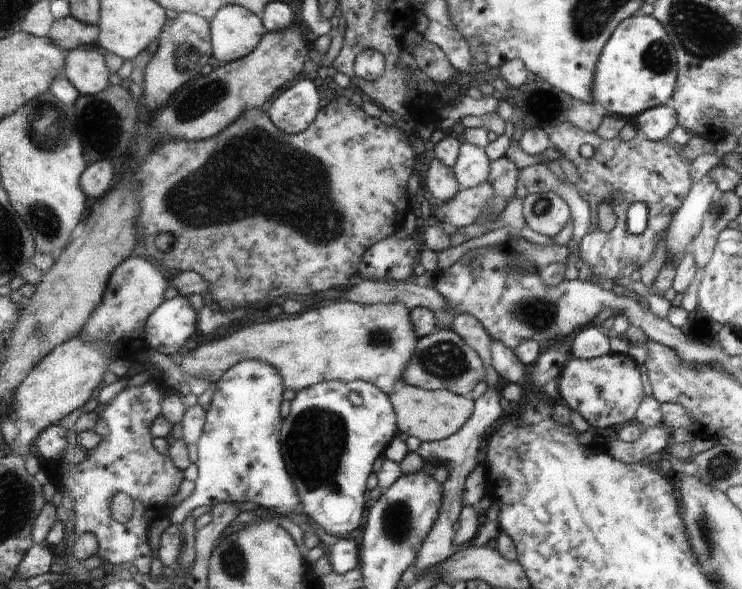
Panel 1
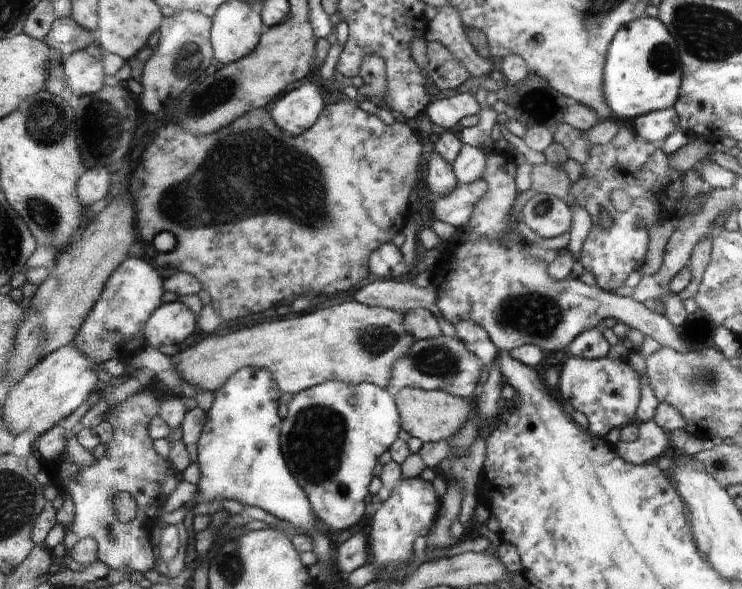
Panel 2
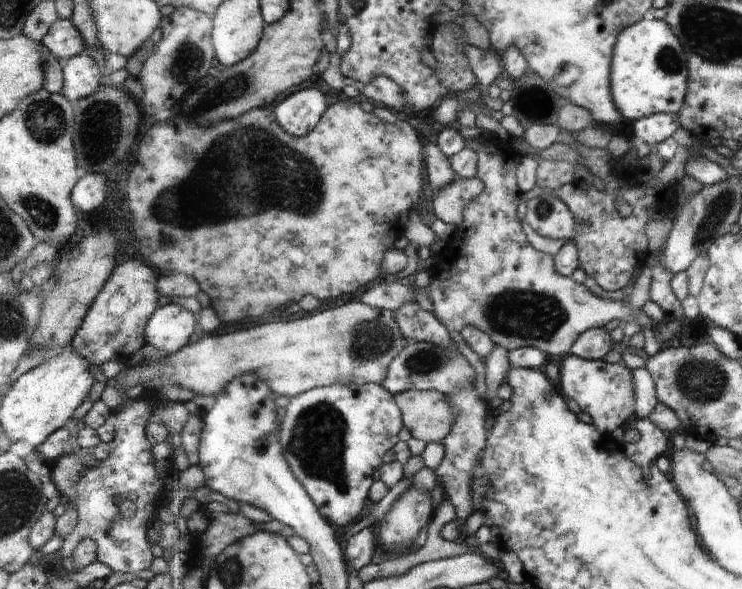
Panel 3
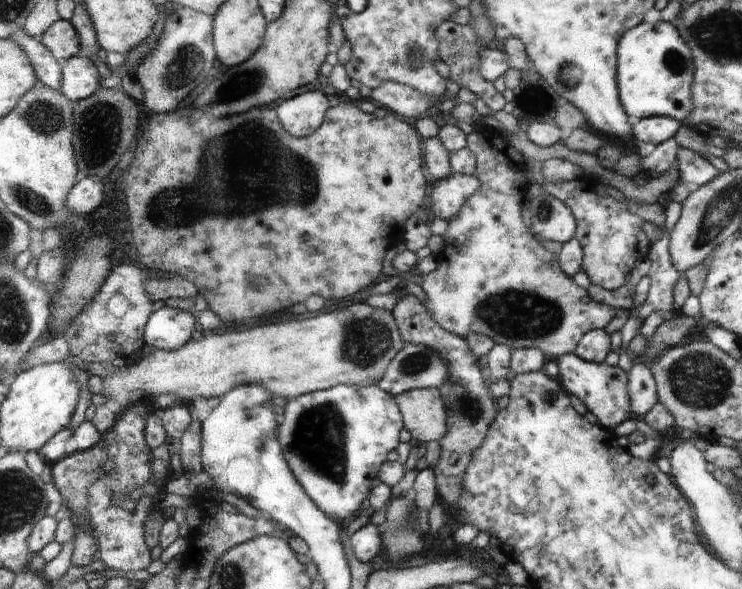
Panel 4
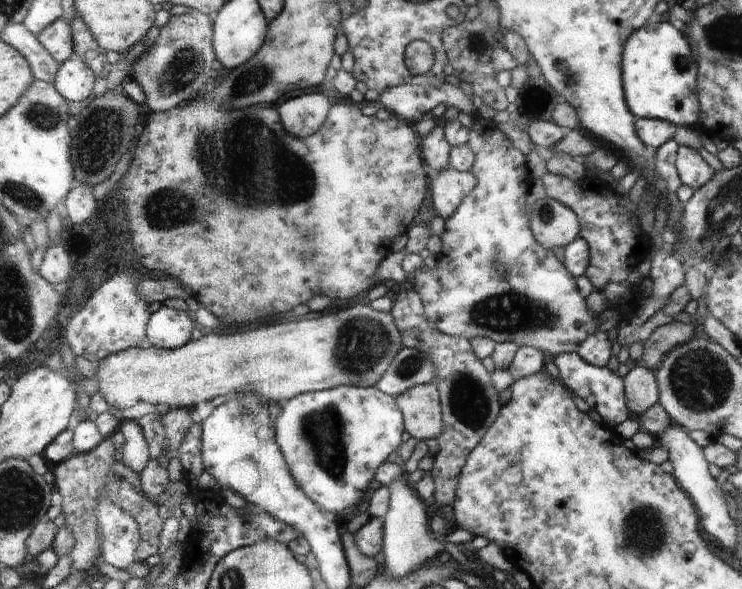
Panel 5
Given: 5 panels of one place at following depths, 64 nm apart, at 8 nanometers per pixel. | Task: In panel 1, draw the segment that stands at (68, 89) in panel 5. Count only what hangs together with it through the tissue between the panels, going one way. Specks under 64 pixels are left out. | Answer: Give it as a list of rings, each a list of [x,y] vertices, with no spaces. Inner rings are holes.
[[[78,47],[65,52],[63,73],[80,95],[98,95],[109,86],[111,72],[104,55],[96,49]]]

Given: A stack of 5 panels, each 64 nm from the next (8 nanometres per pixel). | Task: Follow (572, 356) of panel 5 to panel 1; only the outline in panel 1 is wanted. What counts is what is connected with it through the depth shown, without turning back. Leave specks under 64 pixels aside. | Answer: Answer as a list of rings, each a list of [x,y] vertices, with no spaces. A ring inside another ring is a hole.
[[[610,352],[606,356],[593,359],[572,357],[558,377],[557,385],[566,404],[591,426],[590,430],[582,433],[582,440],[586,440],[586,444],[600,437],[597,430],[617,430],[636,420],[638,407],[644,400],[638,368],[628,354]]]

